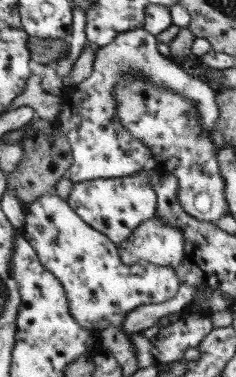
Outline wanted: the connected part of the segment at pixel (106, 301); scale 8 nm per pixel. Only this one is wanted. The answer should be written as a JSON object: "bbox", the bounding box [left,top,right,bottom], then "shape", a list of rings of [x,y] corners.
{"bbox":[20,193,180,359],"shape":[[[55,193],[40,195],[29,204],[20,234],[37,254],[39,263],[61,284],[73,321],[97,334],[93,349],[85,355],[87,359],[104,353],[99,339],[103,329],[96,324],[100,319],[122,332],[126,313],[139,305],[169,301],[178,291],[180,283],[170,267],[152,263],[121,263],[118,245],[87,226]]]}

